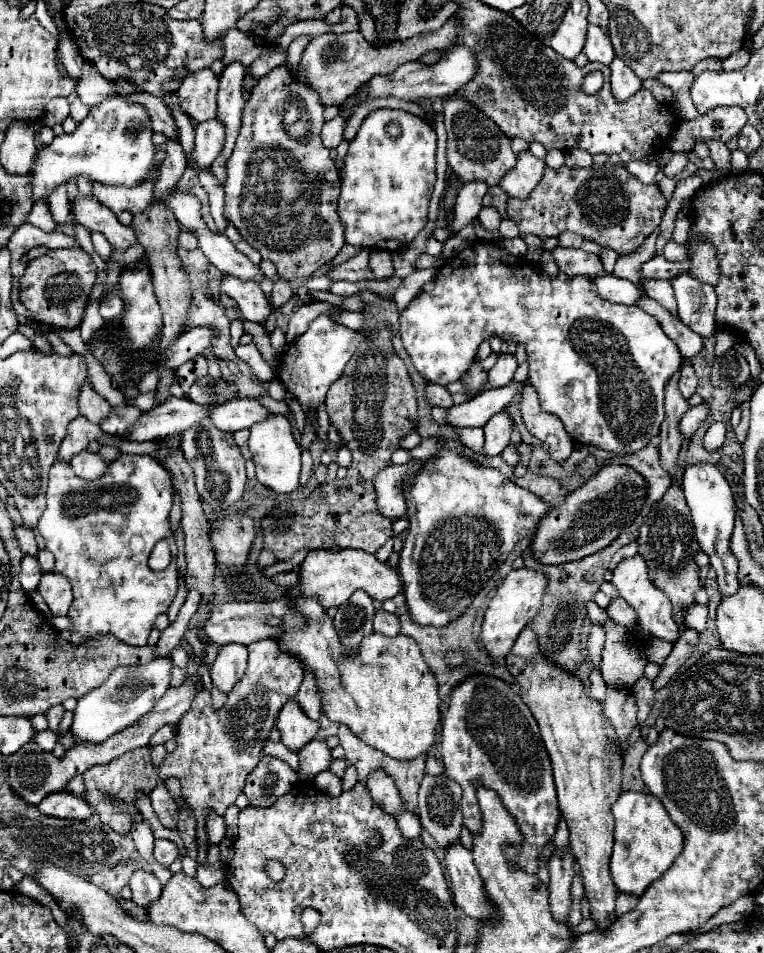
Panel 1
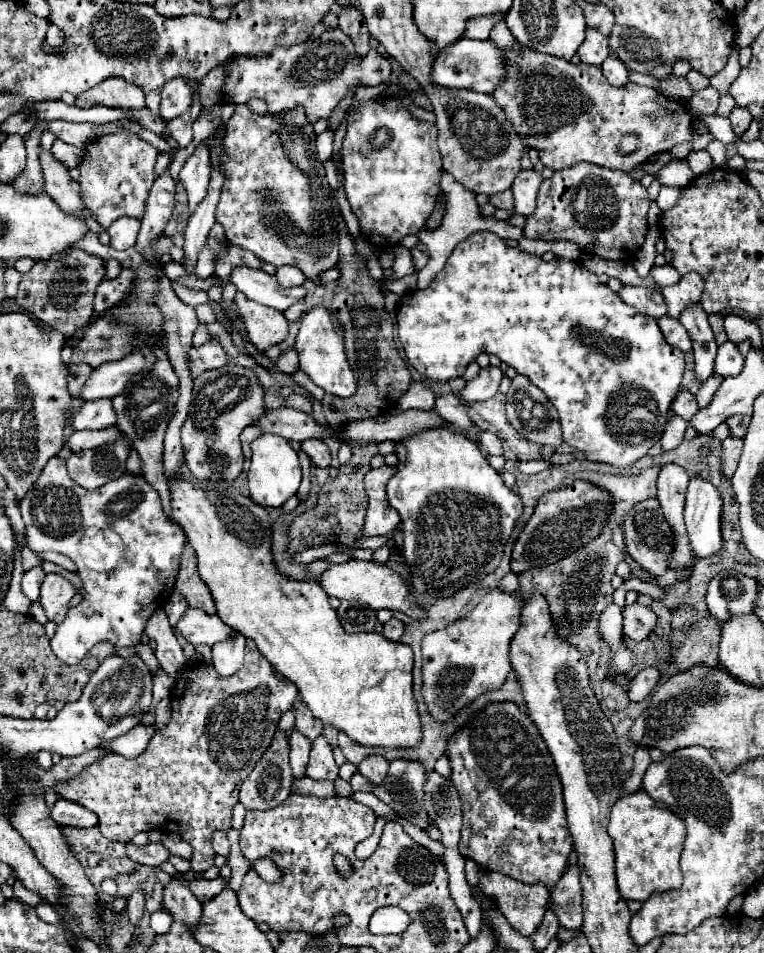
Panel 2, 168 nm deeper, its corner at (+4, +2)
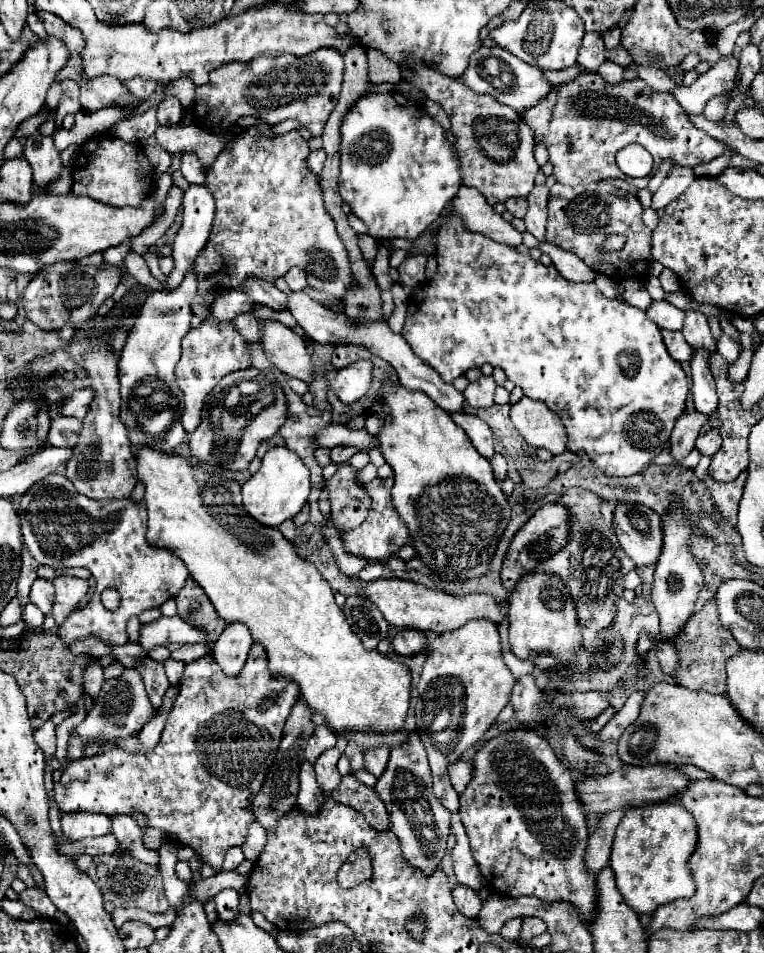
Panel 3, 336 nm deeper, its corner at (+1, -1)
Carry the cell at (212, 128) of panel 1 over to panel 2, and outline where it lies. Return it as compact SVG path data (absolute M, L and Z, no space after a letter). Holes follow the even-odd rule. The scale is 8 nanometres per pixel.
M199 144L195 154L185 162L179 180L187 192L187 204L189 204L189 216L197 210L197 206L203 202L209 186L211 176L211 162L209 162L209 150Z

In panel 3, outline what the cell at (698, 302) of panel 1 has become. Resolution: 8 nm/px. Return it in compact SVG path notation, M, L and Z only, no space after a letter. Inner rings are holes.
M696 349L694 357L690 359L692 381L694 381L692 383L694 405L696 405L696 411L700 411L704 415L710 415L718 407L714 377L710 373L710 357L712 357L712 351Z

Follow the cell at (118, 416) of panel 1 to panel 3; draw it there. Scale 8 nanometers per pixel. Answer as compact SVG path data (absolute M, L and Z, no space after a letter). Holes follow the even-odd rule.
M72 417L52 419L50 431L48 431L50 447L74 447L80 433L82 433L82 421Z

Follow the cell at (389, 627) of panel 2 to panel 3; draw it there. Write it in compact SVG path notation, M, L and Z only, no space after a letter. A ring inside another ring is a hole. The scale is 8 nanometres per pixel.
M402 629L392 639L392 649L400 655L414 655L422 651L424 645L426 645L426 637L422 637L422 633L416 629Z

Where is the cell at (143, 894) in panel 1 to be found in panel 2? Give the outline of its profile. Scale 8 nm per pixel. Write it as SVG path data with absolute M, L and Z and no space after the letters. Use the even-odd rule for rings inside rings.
M133 892L133 896L127 900L127 916L133 926L139 926L139 920L145 912L145 902L143 902L143 892Z

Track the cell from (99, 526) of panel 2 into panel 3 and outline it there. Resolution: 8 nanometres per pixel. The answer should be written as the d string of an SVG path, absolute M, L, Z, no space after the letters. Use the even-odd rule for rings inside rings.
M54 473L44 477L22 495L20 525L22 539L40 565L54 569L86 567L96 581L96 593L90 603L76 609L74 615L58 627L58 637L66 647L90 635L108 645L126 645L128 619L176 597L188 579L186 565L182 565L170 549L158 549L146 541L144 501L136 503L130 497L118 501L90 501L90 497L82 497L74 491L66 475ZM108 587L120 593L120 607L116 611L108 611L100 601L100 593Z

